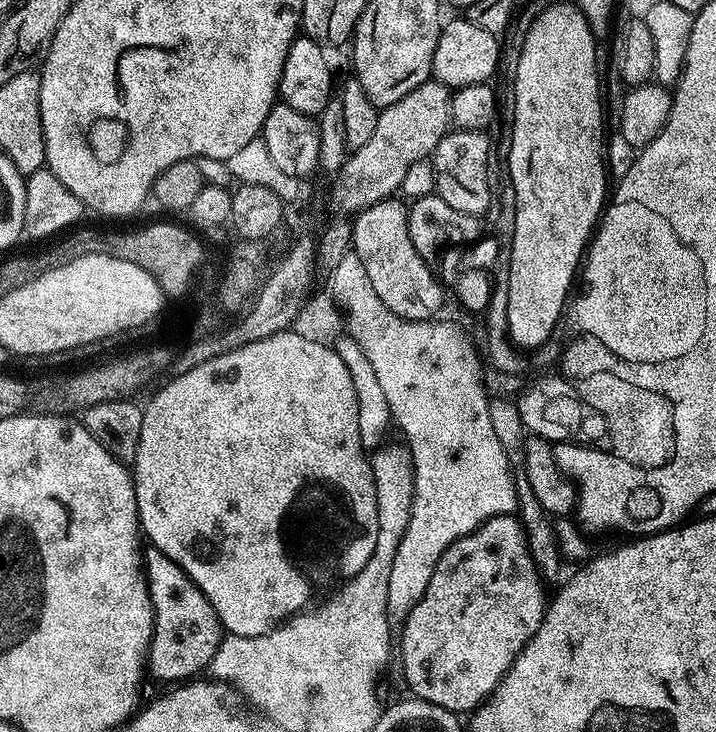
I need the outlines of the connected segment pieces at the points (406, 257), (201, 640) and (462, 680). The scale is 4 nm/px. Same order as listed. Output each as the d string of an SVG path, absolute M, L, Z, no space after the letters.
M396 199L379 200L351 221L351 251L362 258L362 266L366 266L366 278L370 278L374 294L386 302L391 312L407 320L430 320L443 313L440 311L444 308L446 289L437 273L428 269L431 268L429 261L414 250L408 229L409 205L403 199Z
M148 546L143 549L144 575L148 578L148 593L152 599L152 645L148 648L147 667L160 680L176 680L172 682L188 682L199 677L200 672L209 667L218 650L222 639L220 619L214 610L212 601L206 598L202 590L178 567L166 554L162 554L157 548Z
M515 515L490 518L470 534L458 538L458 542L454 542L444 551L442 558L438 558L438 566L434 566L434 574L430 577L430 586L426 586L426 594L422 594L418 606L414 606L414 610L410 610L410 614L402 625L404 633L401 636L399 633L398 636L398 656L400 652L400 660L404 663L404 680L408 683L409 690L412 691L409 693L417 700L425 700L434 706L442 706L457 714L468 714L479 708L487 700L489 692L495 688L496 683L506 674L506 670L512 665L514 658L518 658L518 654L526 646L526 642L530 642L530 638L534 638L534 634L544 617L546 607L544 587L546 587L545 581L537 570L534 558L528 549L524 526Z

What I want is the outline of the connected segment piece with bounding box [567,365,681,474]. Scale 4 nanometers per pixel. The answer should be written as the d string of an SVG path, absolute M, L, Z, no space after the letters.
M598 365L593 372L567 381L585 405L608 424L607 439L612 440L610 451L620 464L628 468L636 466L642 474L646 474L642 464L646 466L646 458L650 460L650 454L678 454L681 439L676 428L676 404L672 396L653 392L650 386L641 386L638 382L620 377L613 368L601 370Z

